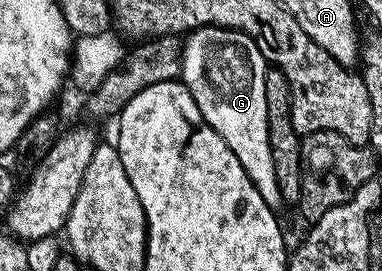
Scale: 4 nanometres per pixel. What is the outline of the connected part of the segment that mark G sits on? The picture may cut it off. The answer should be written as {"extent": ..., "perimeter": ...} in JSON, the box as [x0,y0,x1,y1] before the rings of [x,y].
{"extent":[181,29,284,210],"perimeter":[[[193,29],[182,42],[181,80],[193,95],[205,123],[225,139],[241,159],[245,175],[261,191],[268,207],[278,210],[284,204],[273,175],[273,155],[269,147],[269,123],[265,103],[265,79],[269,62],[261,55],[257,43],[239,29]]]}

